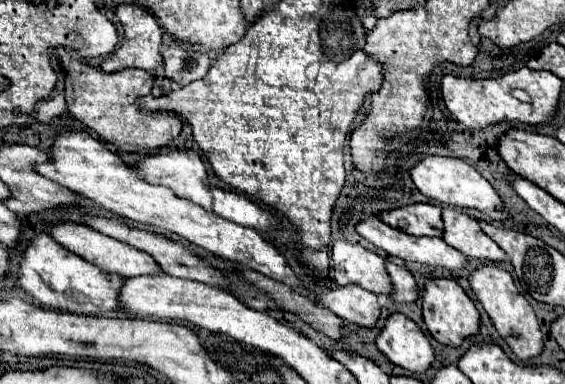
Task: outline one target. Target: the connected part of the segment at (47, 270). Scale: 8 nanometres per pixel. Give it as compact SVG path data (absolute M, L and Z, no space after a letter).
M38 233L28 249L24 251L24 261L20 265L20 287L32 295L32 299L44 307L72 311L78 315L104 315L120 311L120 289L126 277L118 273L102 271L100 267L84 261L80 255L58 245L50 235Z

